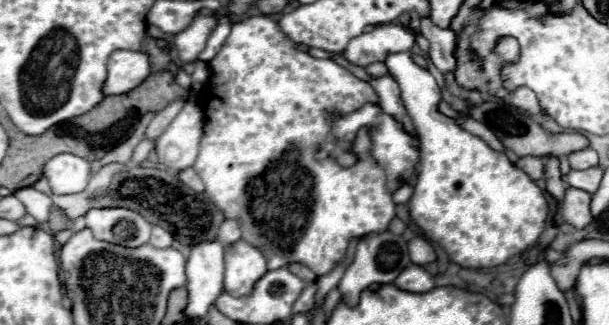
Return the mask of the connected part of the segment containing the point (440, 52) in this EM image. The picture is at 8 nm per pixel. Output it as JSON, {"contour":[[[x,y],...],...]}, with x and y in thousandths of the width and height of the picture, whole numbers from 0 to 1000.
{"contour":[[[706,52],[690,58],[690,102],[706,126],[703,182],[726,218],[742,218],[749,182],[742,175],[745,157],[745,102],[739,89],[722,89],[709,71]]]}

